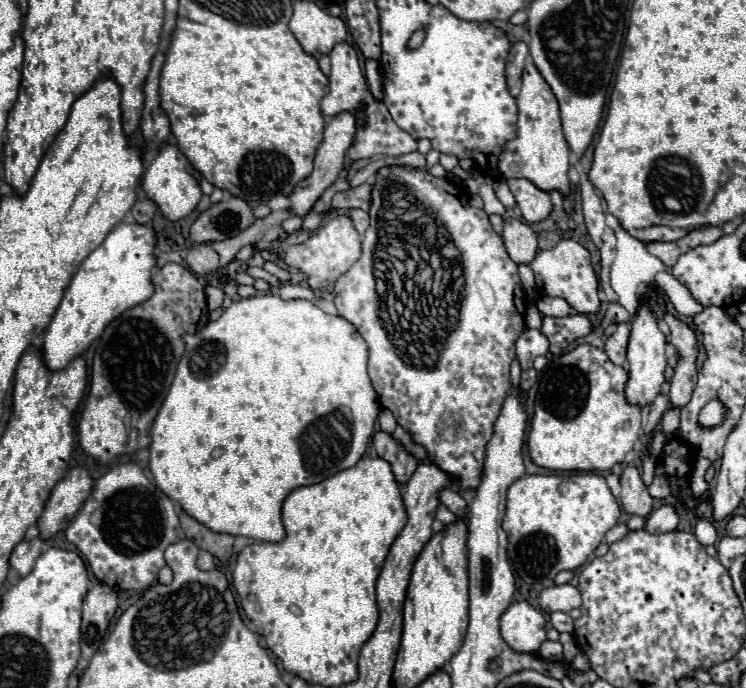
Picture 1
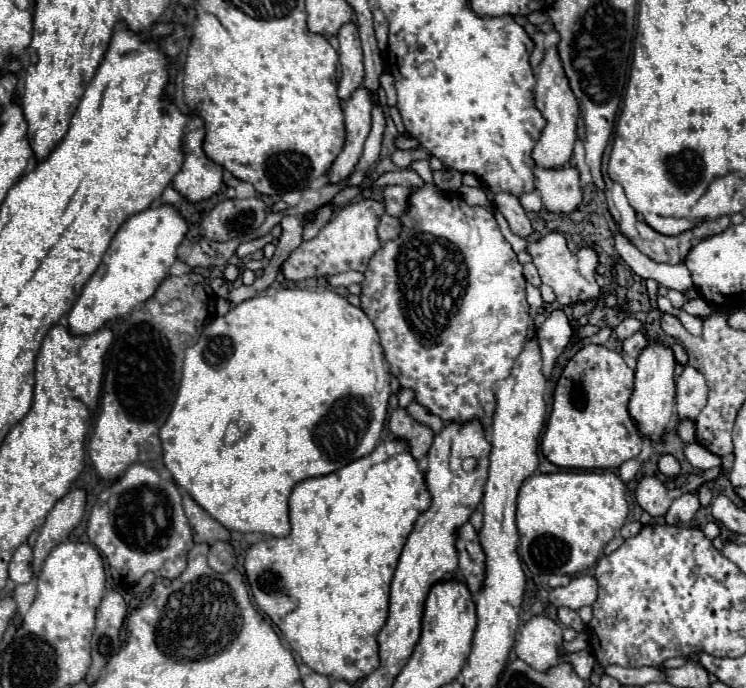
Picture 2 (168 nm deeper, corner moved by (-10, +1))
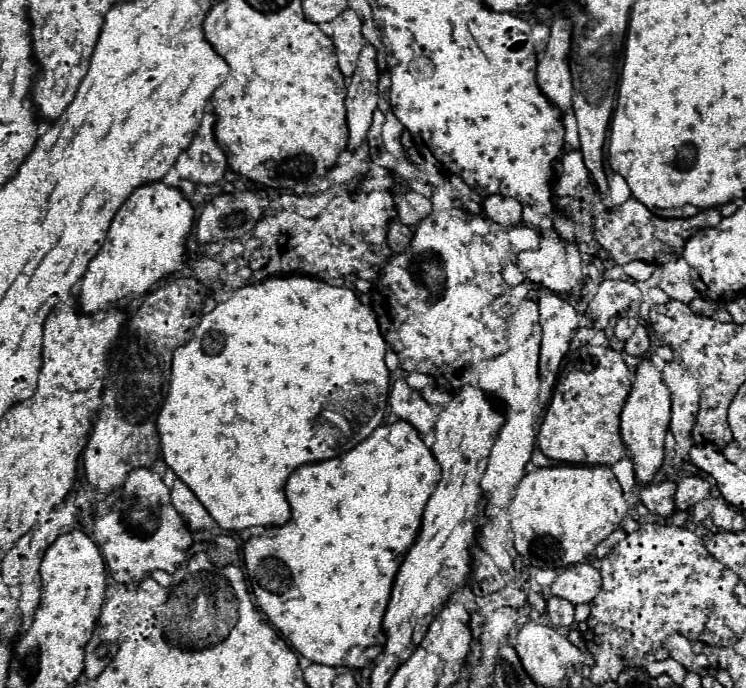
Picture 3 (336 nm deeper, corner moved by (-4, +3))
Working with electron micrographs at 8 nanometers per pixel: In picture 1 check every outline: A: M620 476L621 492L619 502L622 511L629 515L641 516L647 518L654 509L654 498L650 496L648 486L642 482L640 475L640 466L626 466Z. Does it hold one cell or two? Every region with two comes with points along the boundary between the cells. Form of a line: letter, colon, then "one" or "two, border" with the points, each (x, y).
A: one

